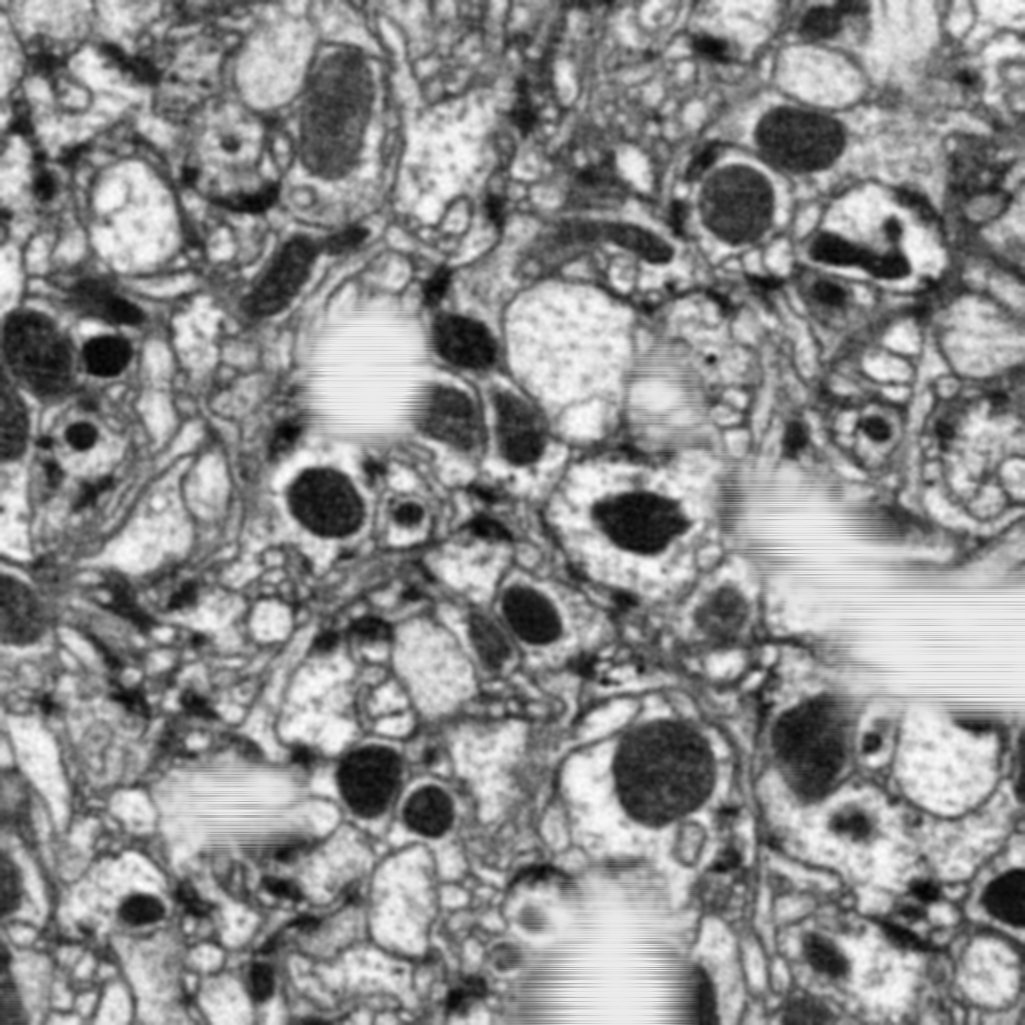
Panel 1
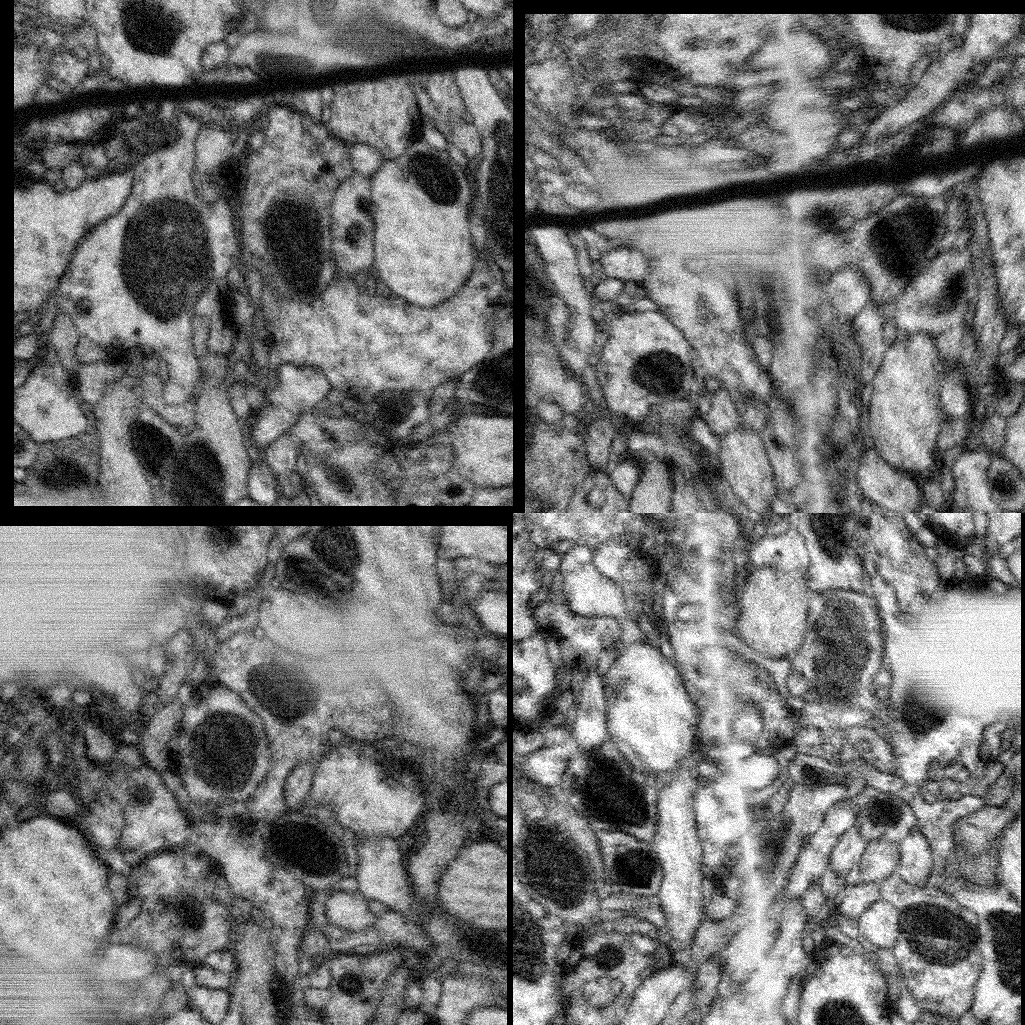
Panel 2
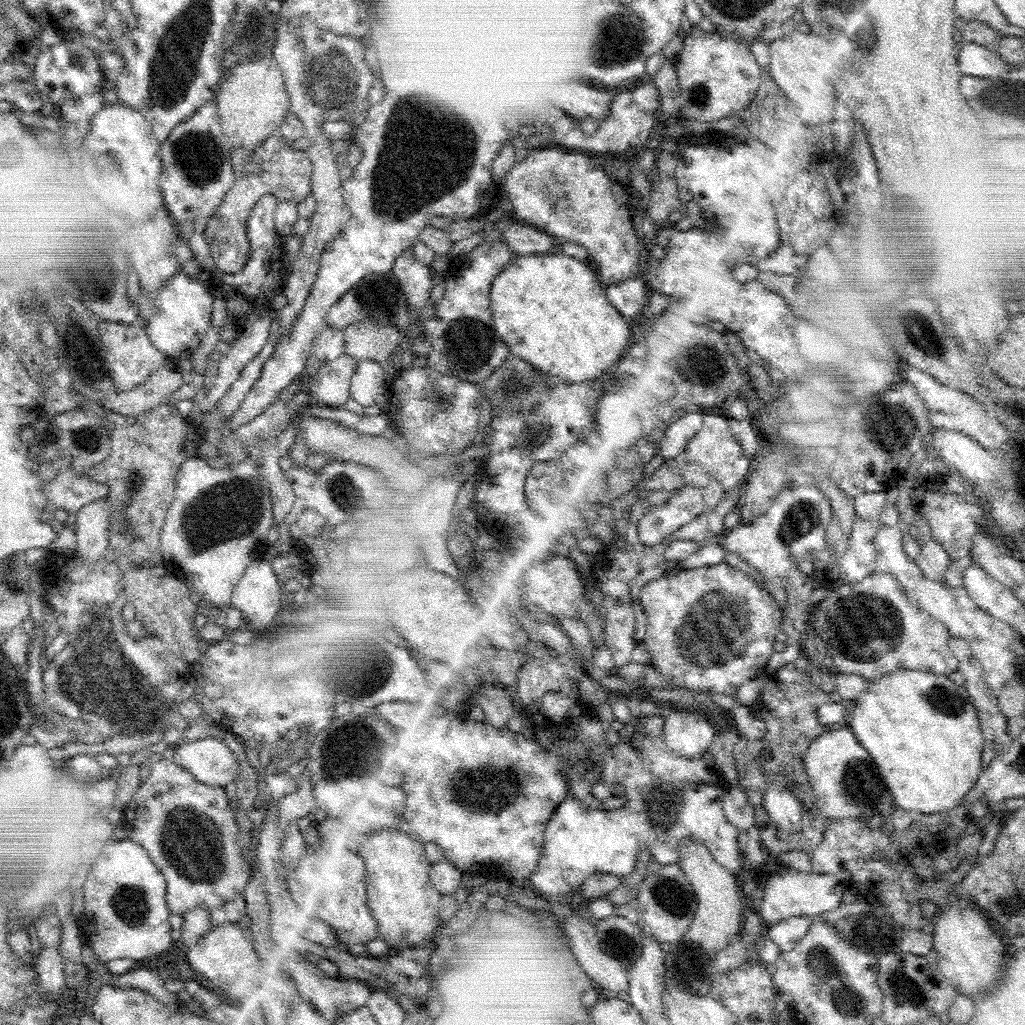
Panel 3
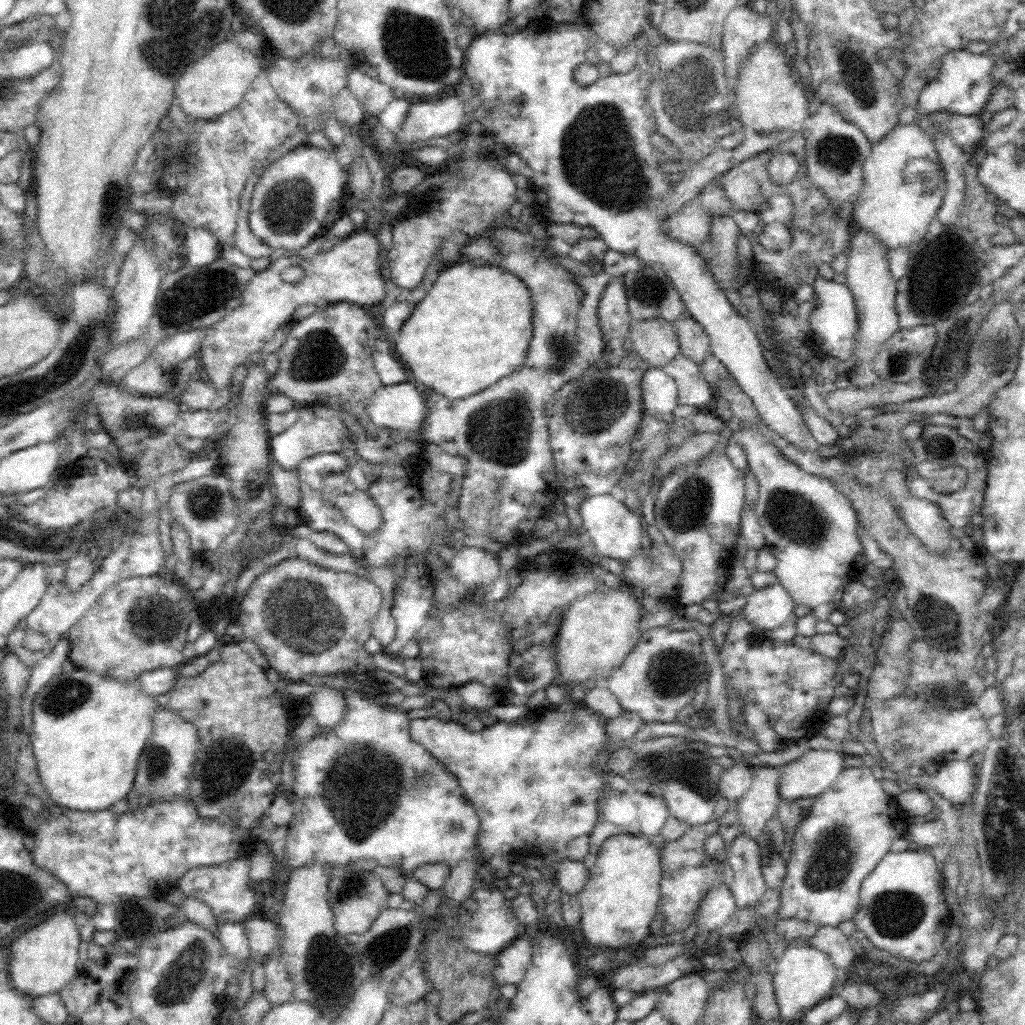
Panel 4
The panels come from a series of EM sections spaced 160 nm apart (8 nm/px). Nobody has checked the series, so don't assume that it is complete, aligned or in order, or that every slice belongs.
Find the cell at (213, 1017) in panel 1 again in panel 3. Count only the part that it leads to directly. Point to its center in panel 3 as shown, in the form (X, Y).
(224, 955)

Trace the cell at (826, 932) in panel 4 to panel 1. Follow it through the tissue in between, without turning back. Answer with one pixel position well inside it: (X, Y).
(206, 957)

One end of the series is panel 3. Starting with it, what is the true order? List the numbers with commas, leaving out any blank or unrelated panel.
3, 4, 2, 1

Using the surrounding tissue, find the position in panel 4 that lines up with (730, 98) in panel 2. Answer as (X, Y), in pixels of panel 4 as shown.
(803, 598)

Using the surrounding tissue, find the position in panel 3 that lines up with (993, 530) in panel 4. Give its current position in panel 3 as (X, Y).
(36, 522)

